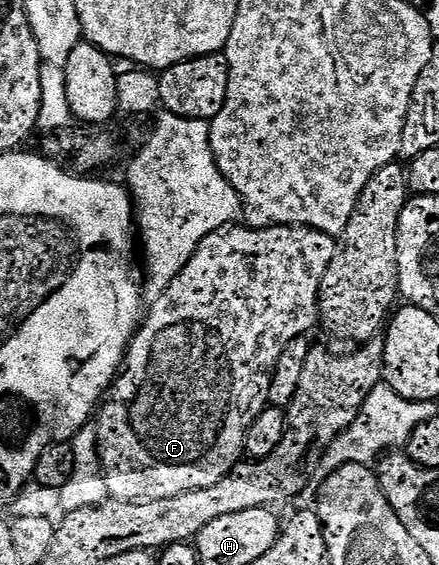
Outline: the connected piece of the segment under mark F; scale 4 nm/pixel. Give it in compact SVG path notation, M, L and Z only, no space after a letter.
M272 225L258 229L242 226L218 230L205 237L191 260L185 265L185 269L181 269L181 273L173 277L169 289L165 289L165 293L161 293L161 297L157 297L157 301L150 304L151 312L148 315L146 312L141 326L136 330L123 365L109 388L109 394L98 408L94 428L99 445L99 464L103 467L103 481L112 500L148 503L161 501L165 497L177 497L181 493L197 489L209 489L209 485L217 485L217 481L221 481L221 477L229 474L244 458L243 446L247 440L247 432L255 424L259 414L269 405L267 401L269 385L276 361L289 345L289 341L304 338L308 334L307 330L319 319L319 290L321 281L335 256L336 240L323 231L313 231L310 227L298 225Z

